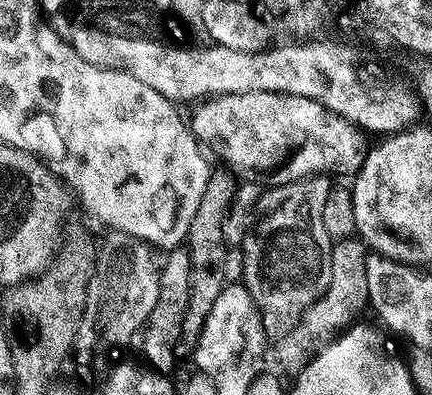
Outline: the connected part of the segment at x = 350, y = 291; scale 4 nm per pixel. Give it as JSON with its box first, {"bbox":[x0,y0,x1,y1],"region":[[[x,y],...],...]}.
{"bbox":[278,239,370,375],"region":[[[338,239],[333,242],[332,283],[319,301],[315,301],[302,314],[293,326],[294,334],[278,349],[278,361],[289,375],[301,373],[304,366],[331,341],[337,340],[347,329],[359,320],[362,312],[367,312],[370,299],[368,293],[368,275],[366,258],[368,249],[358,239]]]}

